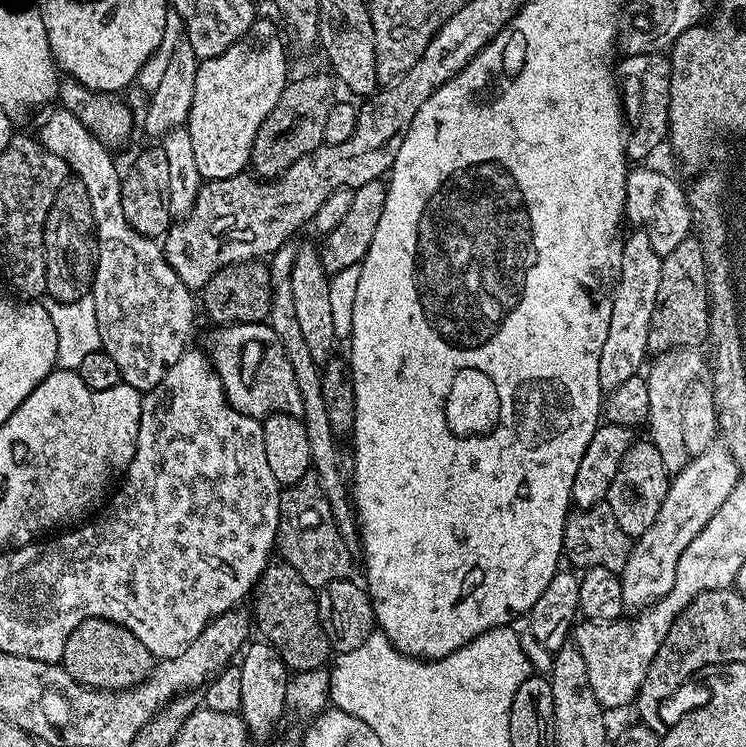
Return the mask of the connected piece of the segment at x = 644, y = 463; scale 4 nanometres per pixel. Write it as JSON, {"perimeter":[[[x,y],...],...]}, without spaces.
{"perimeter":[[[647,438],[637,439],[622,454],[622,462],[618,466],[618,474],[614,474],[614,482],[610,482],[610,490],[606,501],[614,512],[614,519],[628,538],[635,538],[646,534],[658,518],[658,510],[662,510],[662,502],[668,493],[670,474],[666,466],[662,466],[662,454]]]}

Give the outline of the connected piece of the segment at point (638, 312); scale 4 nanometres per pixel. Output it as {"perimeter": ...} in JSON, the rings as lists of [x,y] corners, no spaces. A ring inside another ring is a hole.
{"perimeter":[[[632,230],[632,233],[624,236],[622,270],[616,290],[612,293],[610,330],[606,330],[602,358],[598,358],[598,382],[601,393],[612,392],[618,386],[622,386],[626,378],[634,378],[649,359],[650,318],[654,318],[654,304],[657,301],[658,284],[662,277],[662,264],[662,257],[658,250],[654,250],[647,231]]]}

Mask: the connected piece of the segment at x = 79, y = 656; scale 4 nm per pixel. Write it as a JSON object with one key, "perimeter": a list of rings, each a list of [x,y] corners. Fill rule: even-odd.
{"perimeter":[[[90,618],[84,620],[70,638],[66,638],[66,650],[62,666],[80,684],[98,688],[105,692],[123,692],[136,684],[142,684],[152,673],[154,657],[130,630],[112,620]]]}

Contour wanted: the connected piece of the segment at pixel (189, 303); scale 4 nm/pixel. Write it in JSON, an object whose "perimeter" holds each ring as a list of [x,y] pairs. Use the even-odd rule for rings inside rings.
{"perimeter":[[[56,106],[52,110],[40,124],[39,139],[47,152],[65,160],[69,169],[86,186],[86,194],[90,194],[96,227],[96,277],[92,279],[90,295],[94,300],[102,348],[117,363],[121,381],[143,394],[153,389],[166,376],[170,366],[174,366],[182,353],[187,351],[198,304],[196,300],[196,304],[192,301],[193,289],[184,285],[178,274],[174,274],[170,262],[164,256],[163,247],[153,237],[138,234],[138,230],[134,230],[134,226],[130,226],[130,222],[126,220],[126,213],[122,210],[122,172],[116,169],[116,164],[112,161],[113,153],[108,145],[101,142],[67,108]]]}

